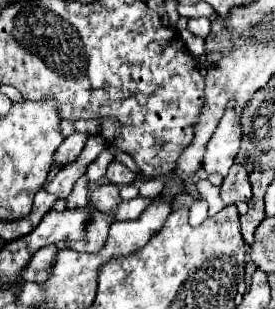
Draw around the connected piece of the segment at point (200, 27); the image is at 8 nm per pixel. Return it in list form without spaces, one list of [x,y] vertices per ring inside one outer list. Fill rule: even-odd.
[[[199,17],[199,19],[189,19],[189,31],[193,33],[193,35],[199,35],[199,37],[207,37],[207,33],[209,33],[209,19],[205,19],[205,17]]]

